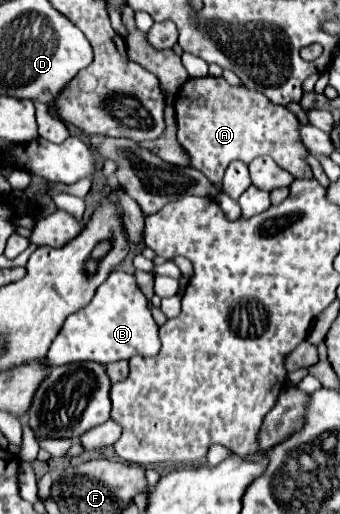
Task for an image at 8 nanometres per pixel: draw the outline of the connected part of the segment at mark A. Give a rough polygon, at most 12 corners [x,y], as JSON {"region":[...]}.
{"region":[[222,76],[174,96],[178,144],[220,188],[258,156],[314,178],[296,116]]}

